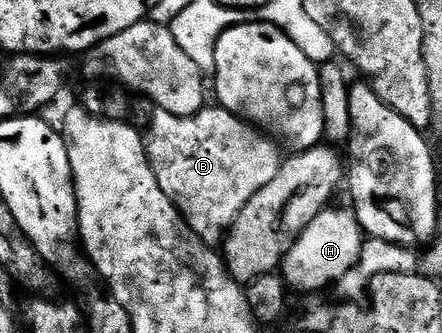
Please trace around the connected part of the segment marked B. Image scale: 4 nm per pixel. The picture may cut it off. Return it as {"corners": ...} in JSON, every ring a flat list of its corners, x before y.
{"corners":[[217,104,192,116,176,116,158,109,144,141,160,188,164,188,192,233,211,248,223,241,244,204,264,184,272,184,272,176,284,161,275,139]]}

